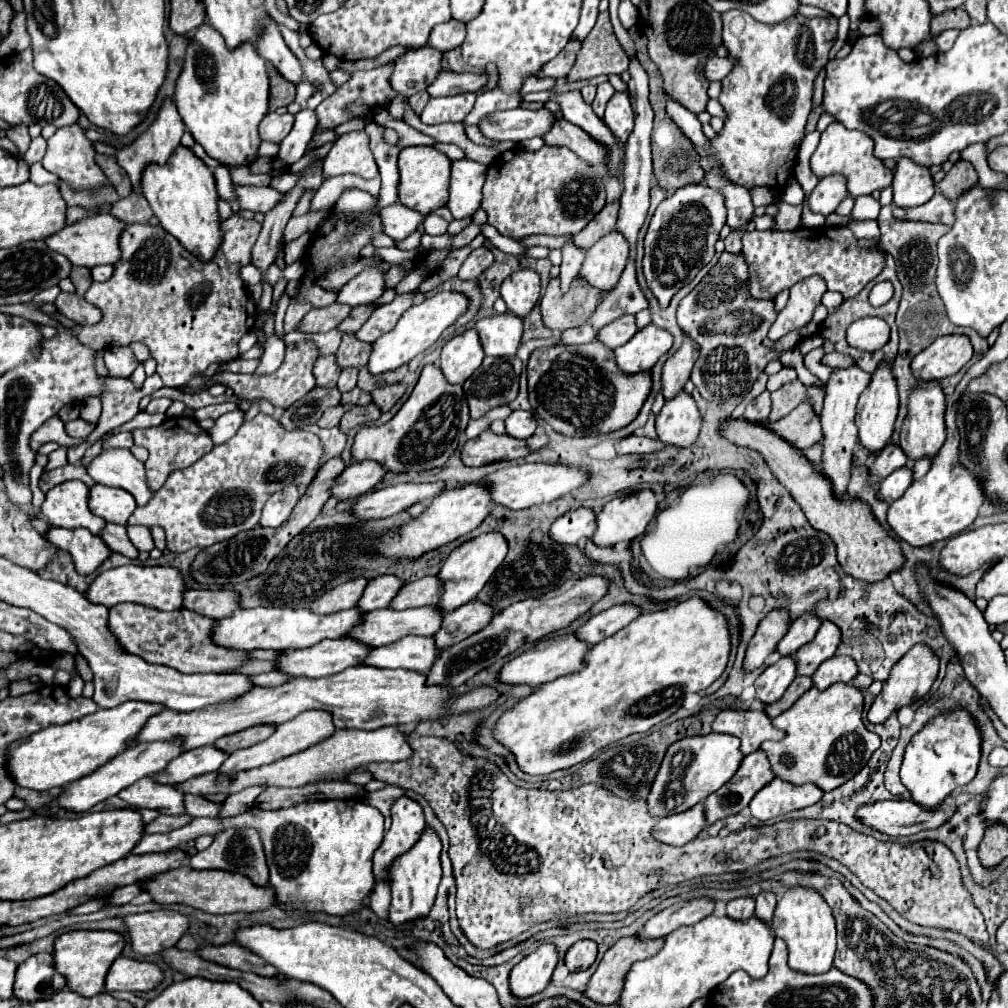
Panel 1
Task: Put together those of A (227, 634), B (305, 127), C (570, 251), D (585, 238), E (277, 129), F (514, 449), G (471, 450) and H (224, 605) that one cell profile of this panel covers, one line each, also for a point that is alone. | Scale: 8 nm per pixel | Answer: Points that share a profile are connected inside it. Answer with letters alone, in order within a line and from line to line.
A
B
C
D
E
F G
H

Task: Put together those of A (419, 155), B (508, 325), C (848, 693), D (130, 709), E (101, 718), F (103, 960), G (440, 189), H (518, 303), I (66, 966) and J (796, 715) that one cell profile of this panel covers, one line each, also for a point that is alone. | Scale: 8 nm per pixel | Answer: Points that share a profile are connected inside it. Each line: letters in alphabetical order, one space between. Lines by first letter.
A G
B
C J
D E
F I
H

